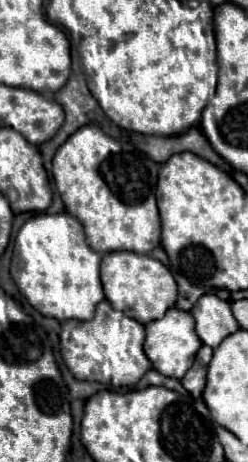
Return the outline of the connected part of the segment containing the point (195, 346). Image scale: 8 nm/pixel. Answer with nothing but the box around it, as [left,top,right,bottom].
[145,306,203,378]

